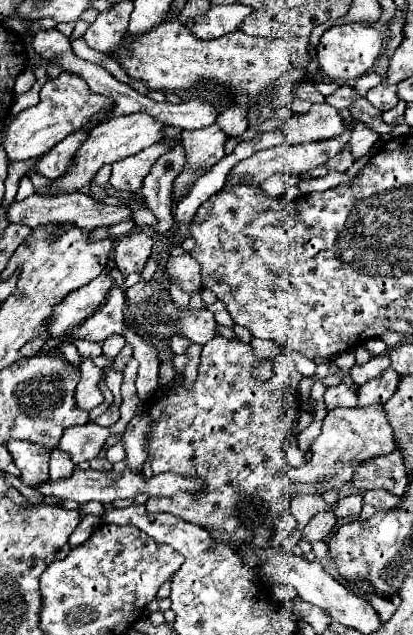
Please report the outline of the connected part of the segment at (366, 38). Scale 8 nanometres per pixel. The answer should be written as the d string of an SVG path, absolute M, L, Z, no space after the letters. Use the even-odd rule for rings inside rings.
M351 23L351 25L333 25L329 27L323 35L321 41L317 45L317 61L319 61L319 69L323 75L327 75L329 79L345 79L345 81L353 81L357 77L363 77L365 73L369 73L381 53L383 47L383 37L379 31L371 29L371 27L363 27L359 23Z

